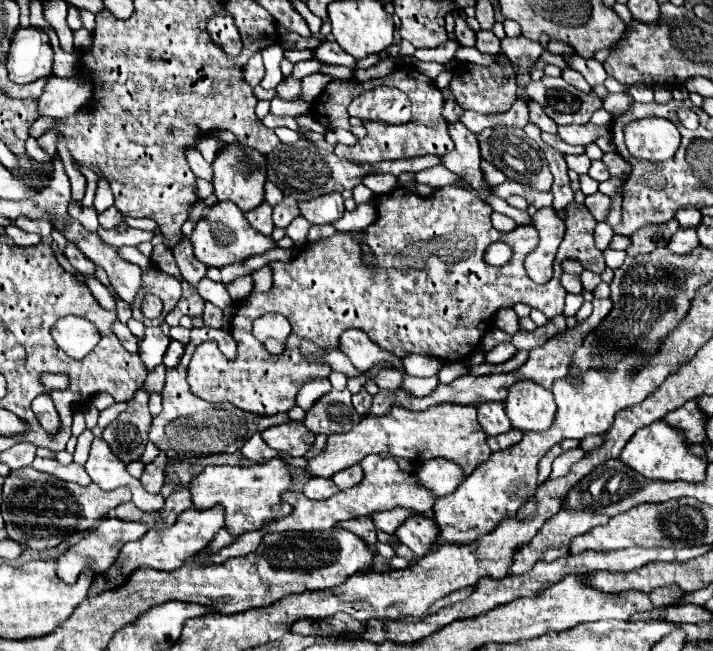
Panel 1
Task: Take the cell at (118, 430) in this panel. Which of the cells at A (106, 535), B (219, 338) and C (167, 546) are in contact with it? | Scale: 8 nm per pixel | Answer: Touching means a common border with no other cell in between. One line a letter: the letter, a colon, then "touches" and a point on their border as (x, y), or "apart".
A: apart
B: touches (149, 429)
C: apart

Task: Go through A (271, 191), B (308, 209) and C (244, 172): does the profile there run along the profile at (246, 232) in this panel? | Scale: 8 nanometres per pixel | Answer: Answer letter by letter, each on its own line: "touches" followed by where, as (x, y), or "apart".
A: apart
B: apart
C: touches (232, 203)

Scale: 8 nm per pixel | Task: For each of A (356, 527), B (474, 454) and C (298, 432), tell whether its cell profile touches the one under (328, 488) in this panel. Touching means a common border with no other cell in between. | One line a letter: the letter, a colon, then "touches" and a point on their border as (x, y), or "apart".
A: apart
B: touches (321, 476)
C: apart

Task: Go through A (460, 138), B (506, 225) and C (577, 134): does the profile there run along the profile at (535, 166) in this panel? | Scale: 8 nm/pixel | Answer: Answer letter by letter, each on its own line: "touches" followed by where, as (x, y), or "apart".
A: touches (478, 147)
B: apart
C: apart

